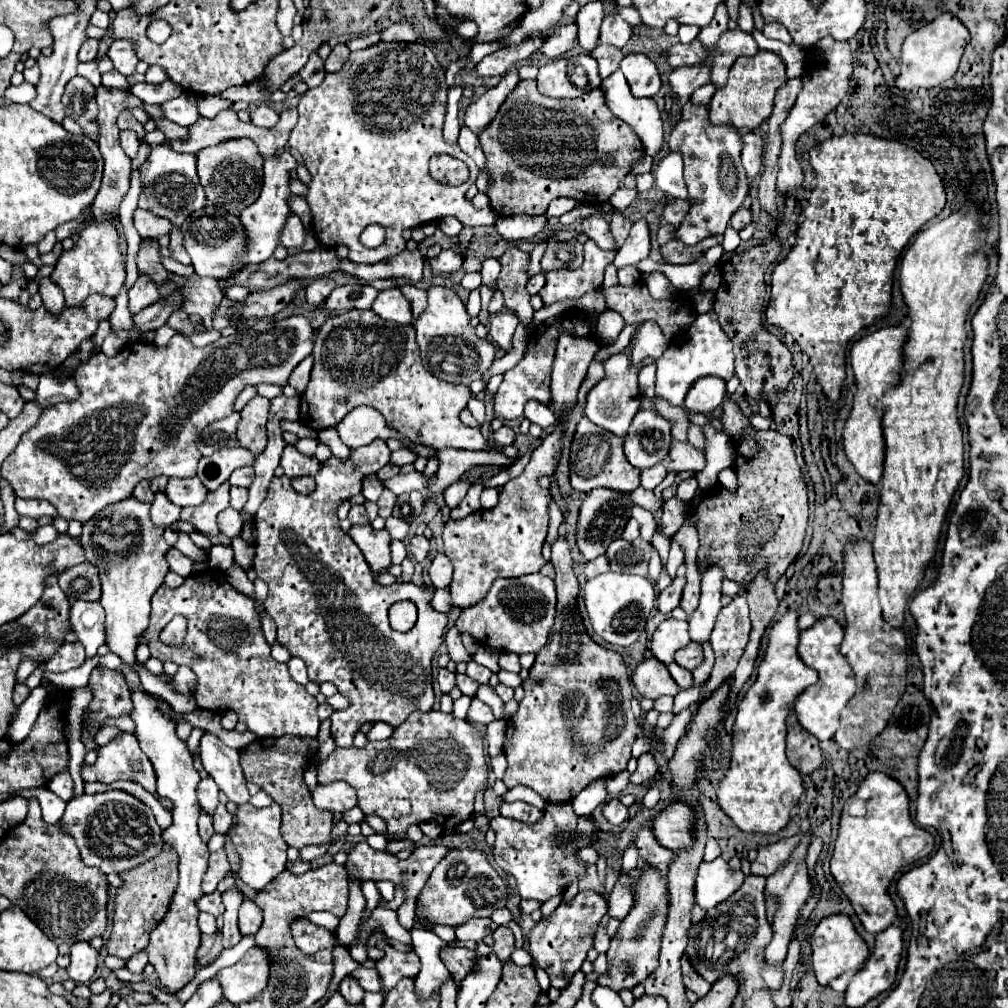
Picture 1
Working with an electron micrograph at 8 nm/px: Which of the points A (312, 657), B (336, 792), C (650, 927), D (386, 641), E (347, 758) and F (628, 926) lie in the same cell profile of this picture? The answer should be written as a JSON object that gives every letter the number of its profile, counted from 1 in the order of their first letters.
{"A":1,"B":2,"C":3,"D":1,"E":4,"F":3}

